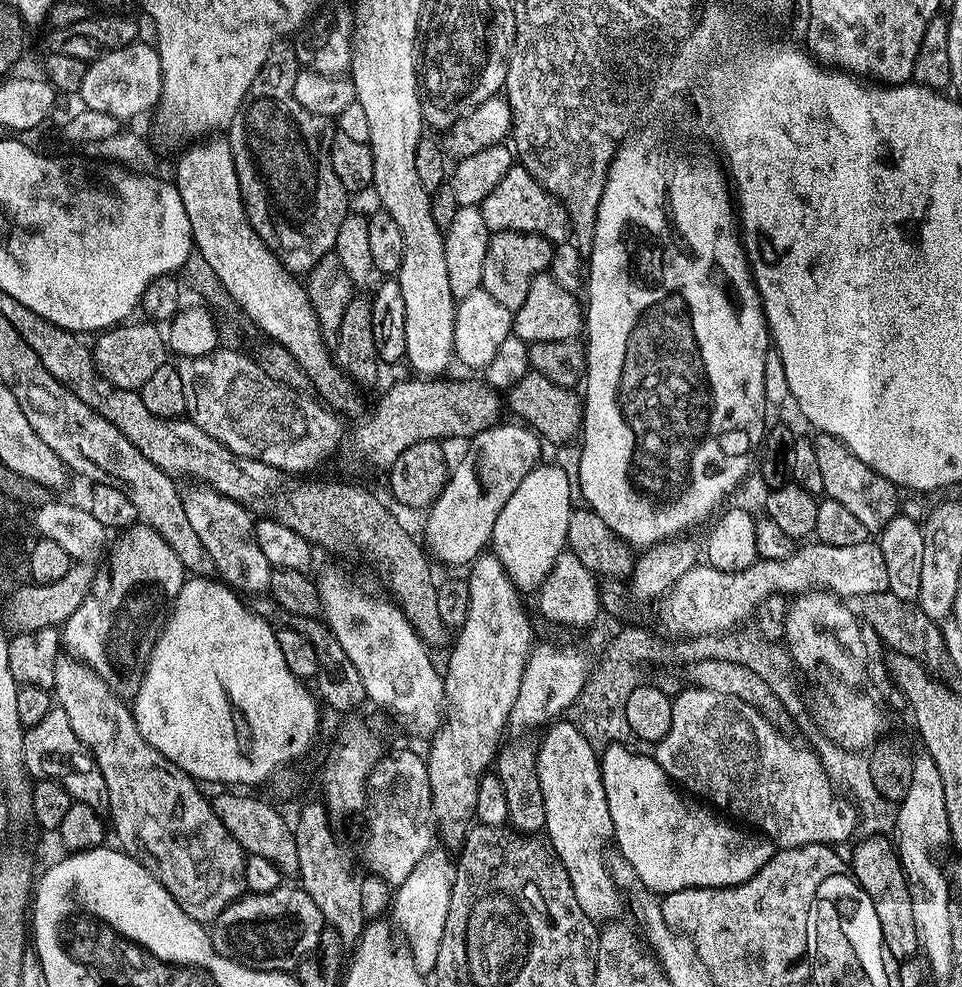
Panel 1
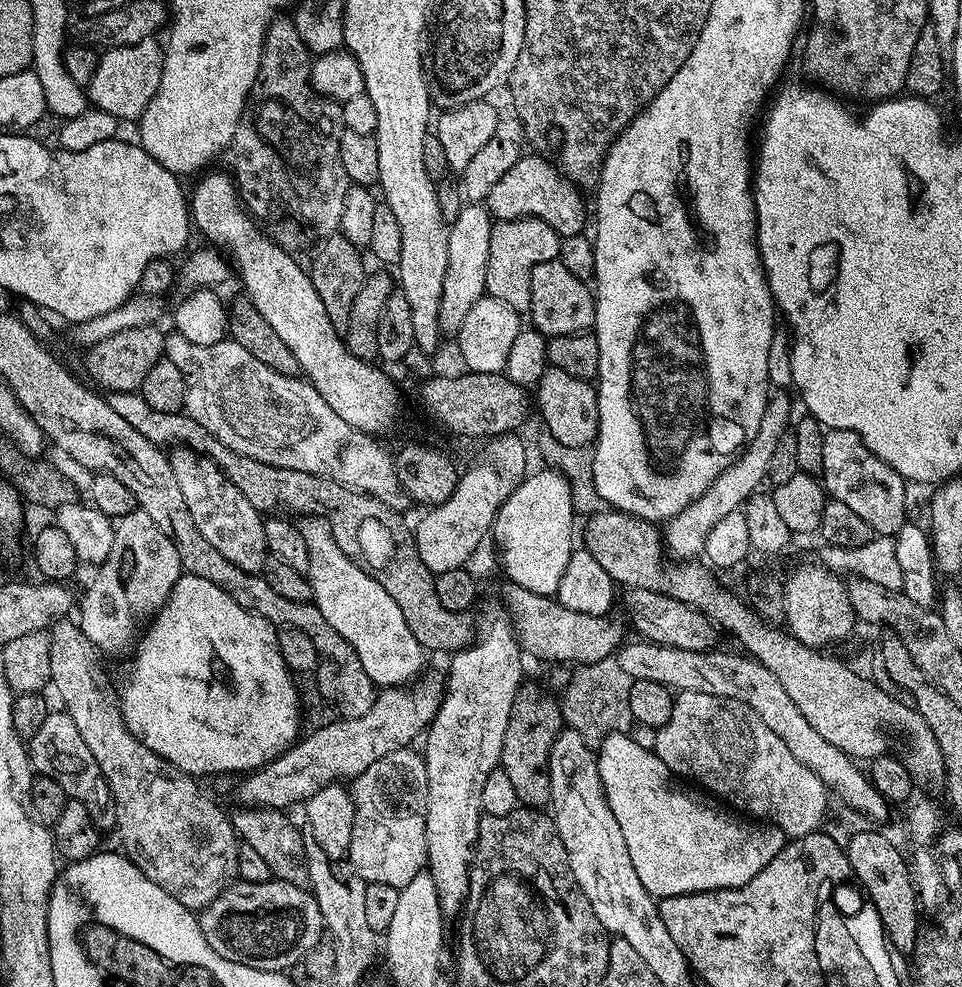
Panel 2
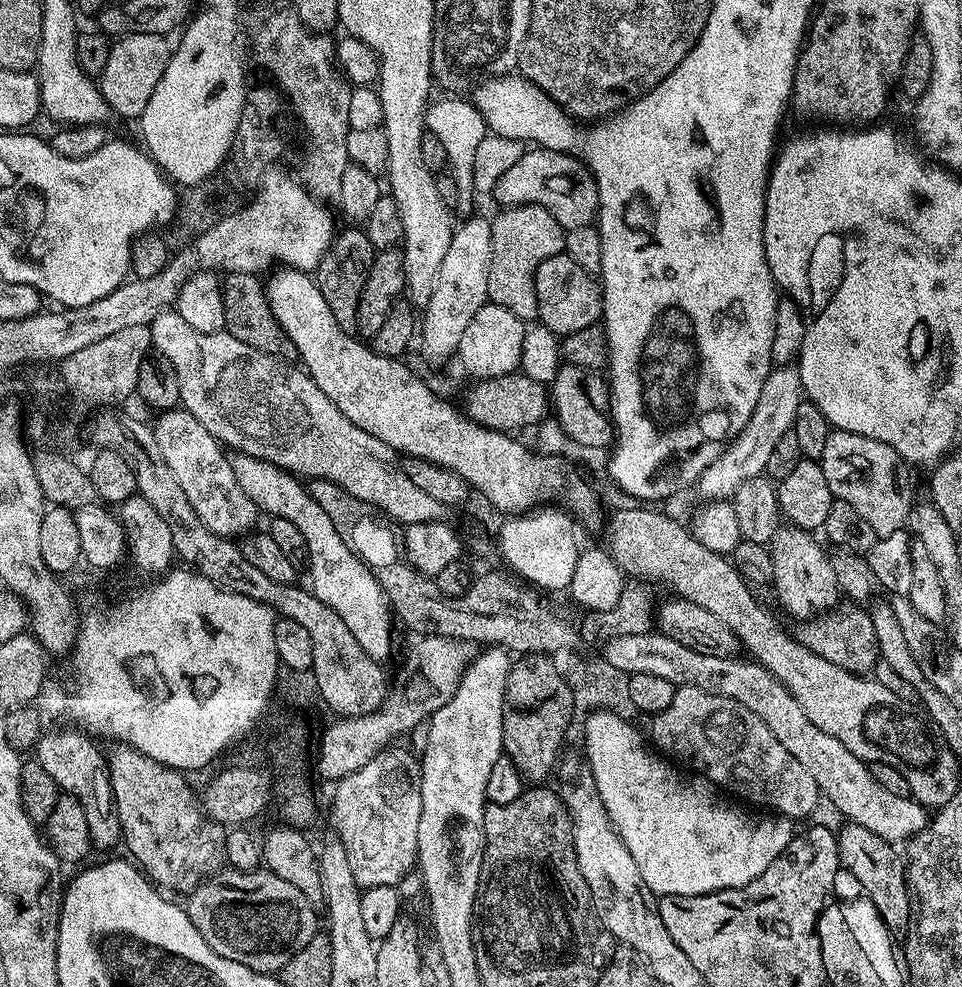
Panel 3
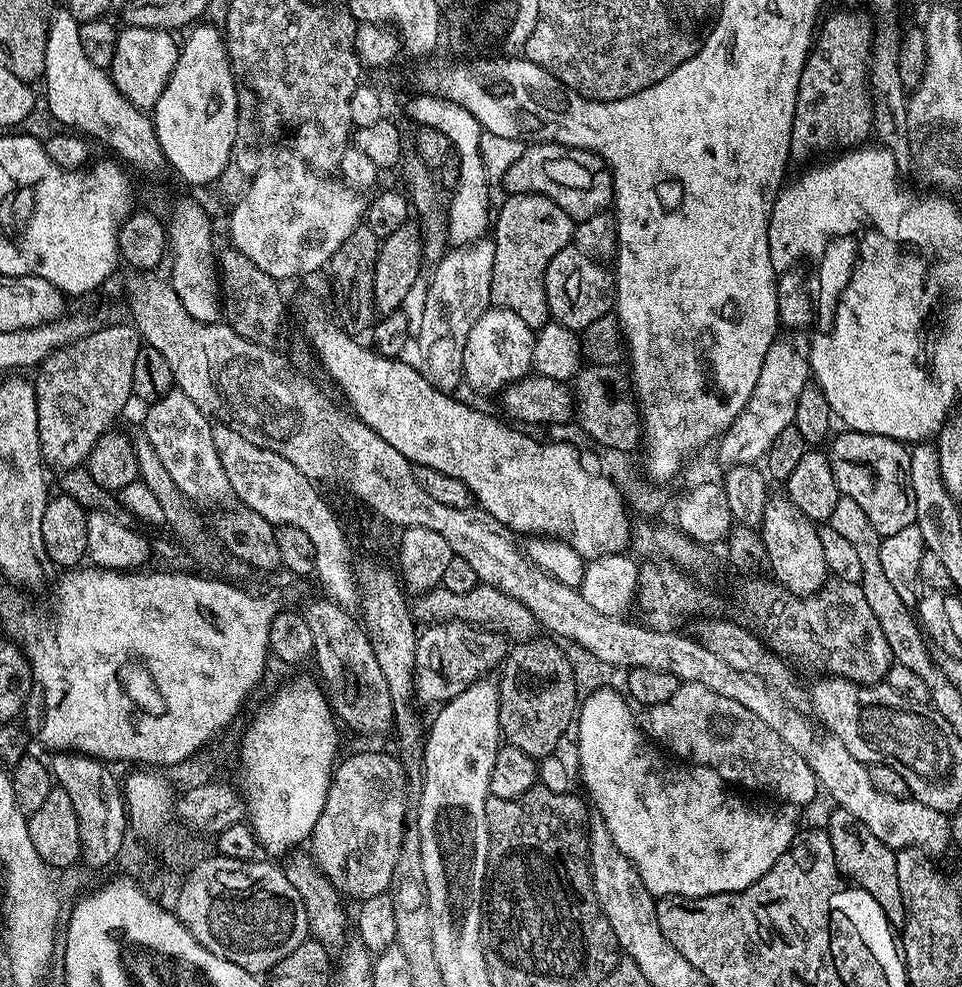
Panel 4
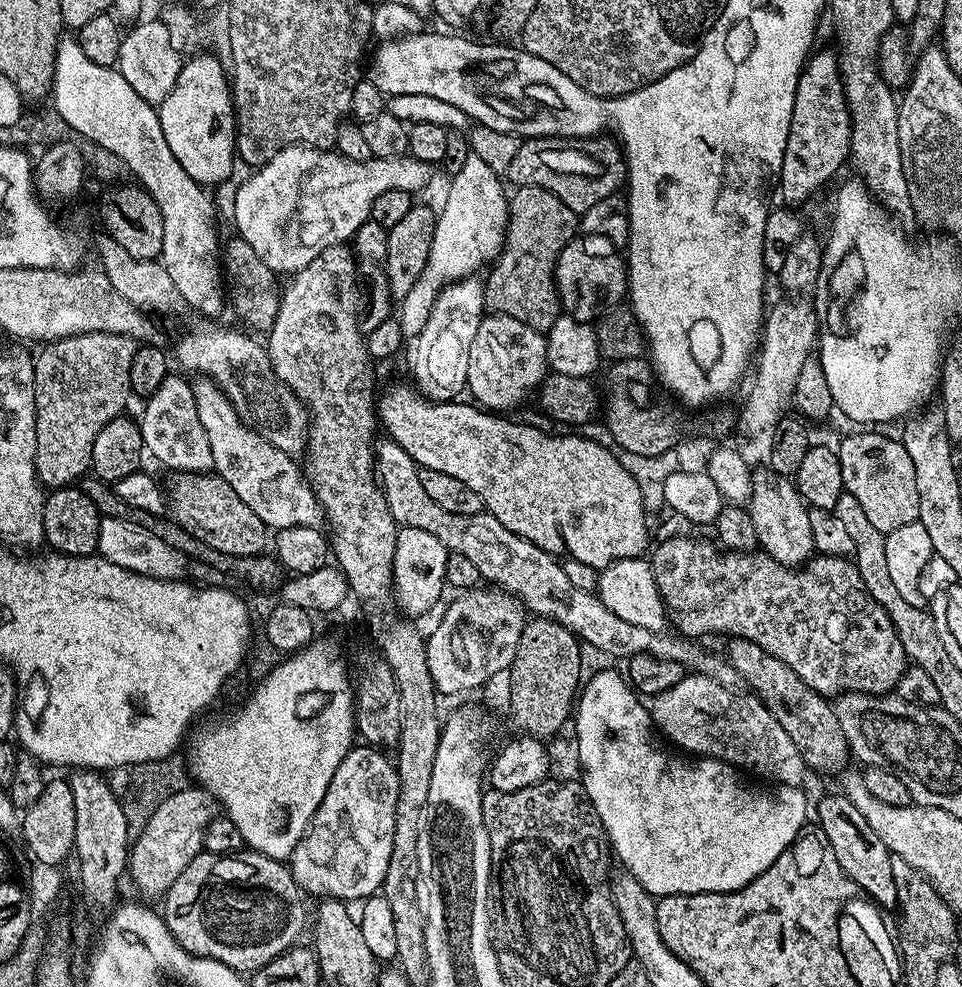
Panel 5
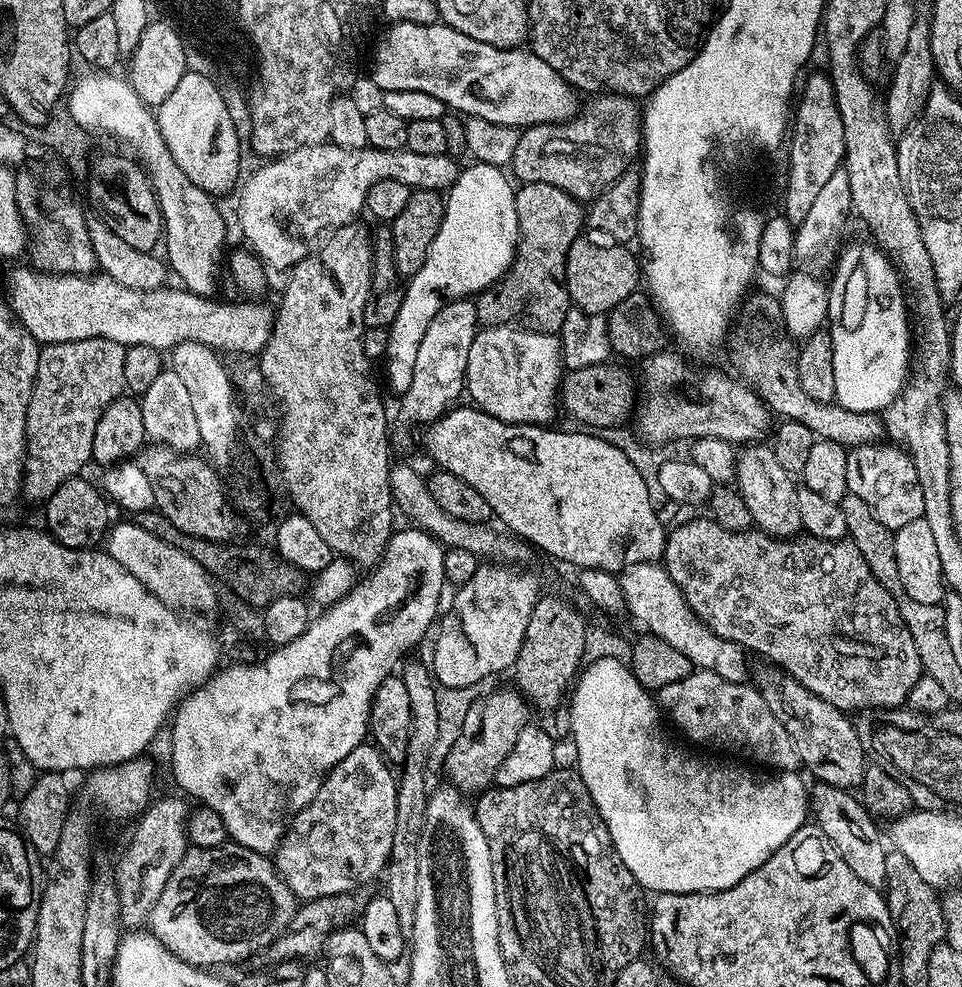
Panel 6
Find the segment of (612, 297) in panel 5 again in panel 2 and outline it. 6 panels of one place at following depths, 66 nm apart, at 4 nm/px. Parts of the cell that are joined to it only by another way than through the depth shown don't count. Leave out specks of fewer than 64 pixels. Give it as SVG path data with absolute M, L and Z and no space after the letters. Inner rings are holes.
M559 258L534 266L530 274L530 306L527 315L532 316L531 327L544 337L578 335L587 333L596 322L596 297L585 281L574 278Z

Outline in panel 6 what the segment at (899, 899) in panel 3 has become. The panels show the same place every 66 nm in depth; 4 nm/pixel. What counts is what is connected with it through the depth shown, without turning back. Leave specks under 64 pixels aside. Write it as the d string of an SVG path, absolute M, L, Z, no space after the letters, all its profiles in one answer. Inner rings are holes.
M819 782L813 785L810 788L810 812L814 817L816 827L822 830L822 834L826 834L826 838L830 838L834 850L838 850L846 866L850 866L850 870L854 870L854 874L858 874L858 878L862 878L866 886L883 889L888 883L890 871L889 849L886 847L885 837L883 840L879 830L876 829L877 821L872 813L867 812L863 803L847 788Z

